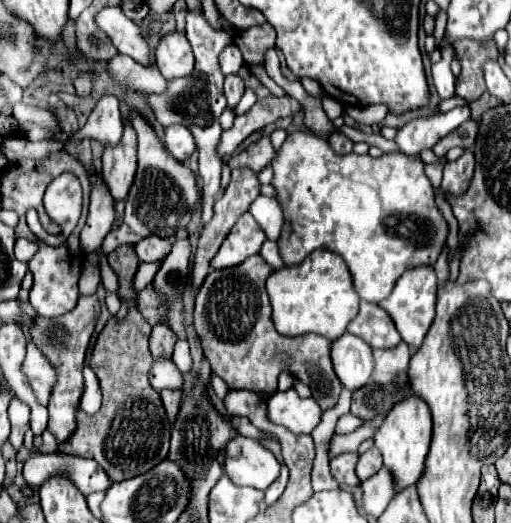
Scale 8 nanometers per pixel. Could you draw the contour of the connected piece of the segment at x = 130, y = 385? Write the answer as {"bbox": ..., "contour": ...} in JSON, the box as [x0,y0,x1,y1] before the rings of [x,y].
{"bbox":[57,245,171,483],"contour":[[[123,245],[121,249],[111,251],[107,259],[119,275],[119,297],[129,301],[129,313],[121,325],[117,325],[115,317],[107,323],[91,355],[91,369],[99,377],[103,393],[101,409],[95,415],[79,413],[81,419],[77,419],[77,429],[65,443],[57,447],[57,451],[95,459],[109,475],[109,479],[113,483],[119,483],[127,477],[143,475],[167,459],[171,423],[167,419],[159,393],[153,391],[147,381],[147,371],[153,361],[147,345],[151,325],[145,323],[145,319],[135,309],[135,293],[131,291],[131,281],[137,271],[139,259],[131,245]]]}

